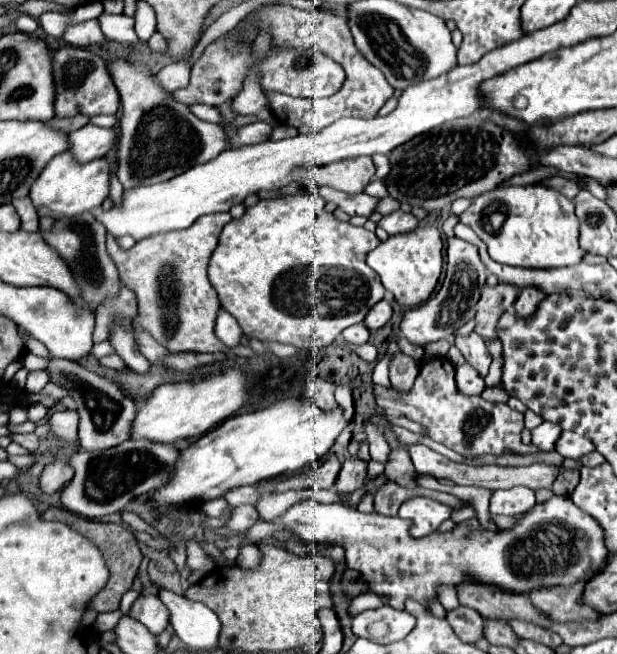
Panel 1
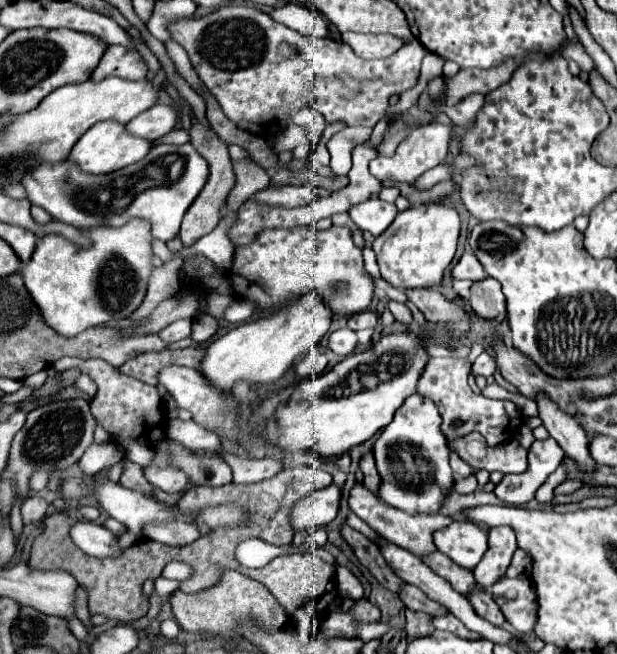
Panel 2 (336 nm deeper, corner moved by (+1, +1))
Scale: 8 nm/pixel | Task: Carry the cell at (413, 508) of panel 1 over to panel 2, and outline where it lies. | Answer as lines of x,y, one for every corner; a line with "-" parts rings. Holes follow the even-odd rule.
453,521
433,533
435,547
461,567
473,569
487,551
487,533
469,521

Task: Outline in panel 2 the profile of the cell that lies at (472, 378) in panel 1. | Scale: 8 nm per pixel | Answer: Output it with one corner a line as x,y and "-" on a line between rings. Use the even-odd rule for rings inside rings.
481,353
473,363
473,377
491,377
495,373
495,359
489,353

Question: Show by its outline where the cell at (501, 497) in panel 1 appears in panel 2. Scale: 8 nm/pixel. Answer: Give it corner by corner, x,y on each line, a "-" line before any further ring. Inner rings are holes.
507,525
491,527
489,529
489,549
485,551
483,559
473,569
475,579
483,587
491,587
501,575
505,575
507,563
511,561
513,551
517,549
515,533

